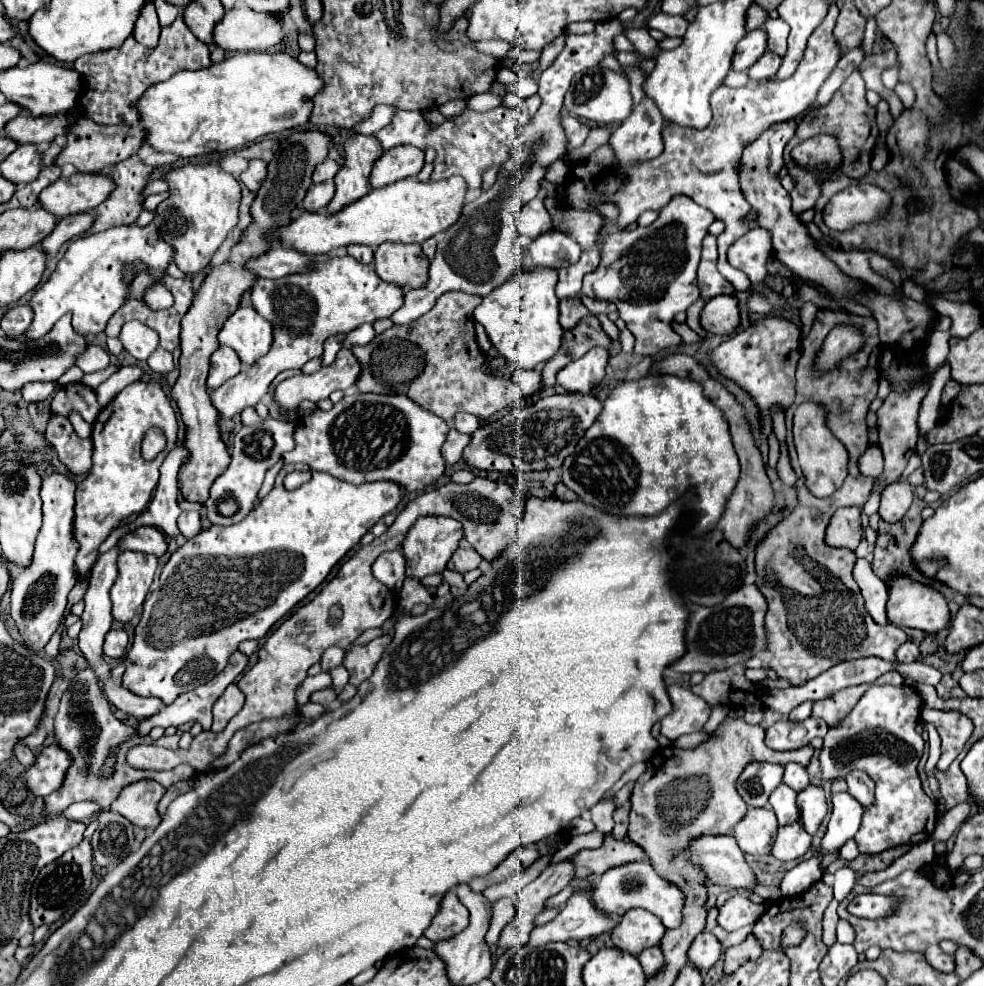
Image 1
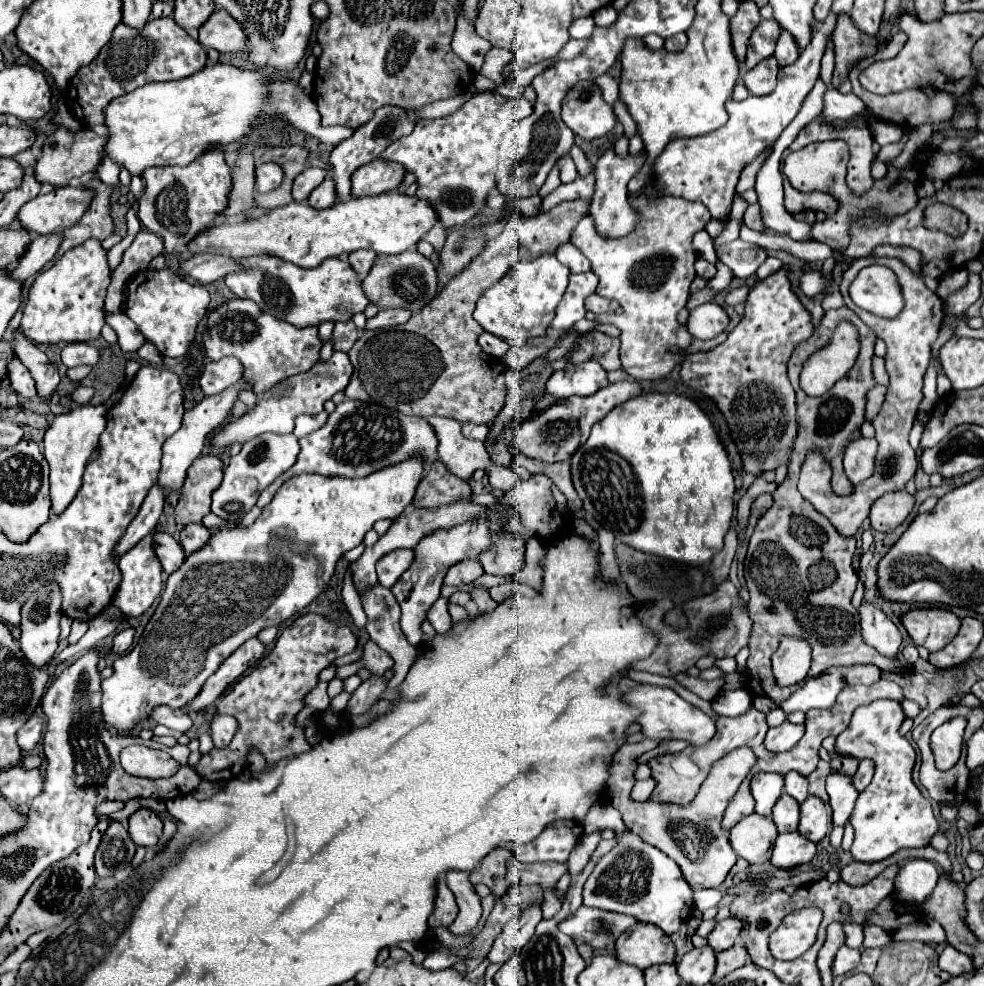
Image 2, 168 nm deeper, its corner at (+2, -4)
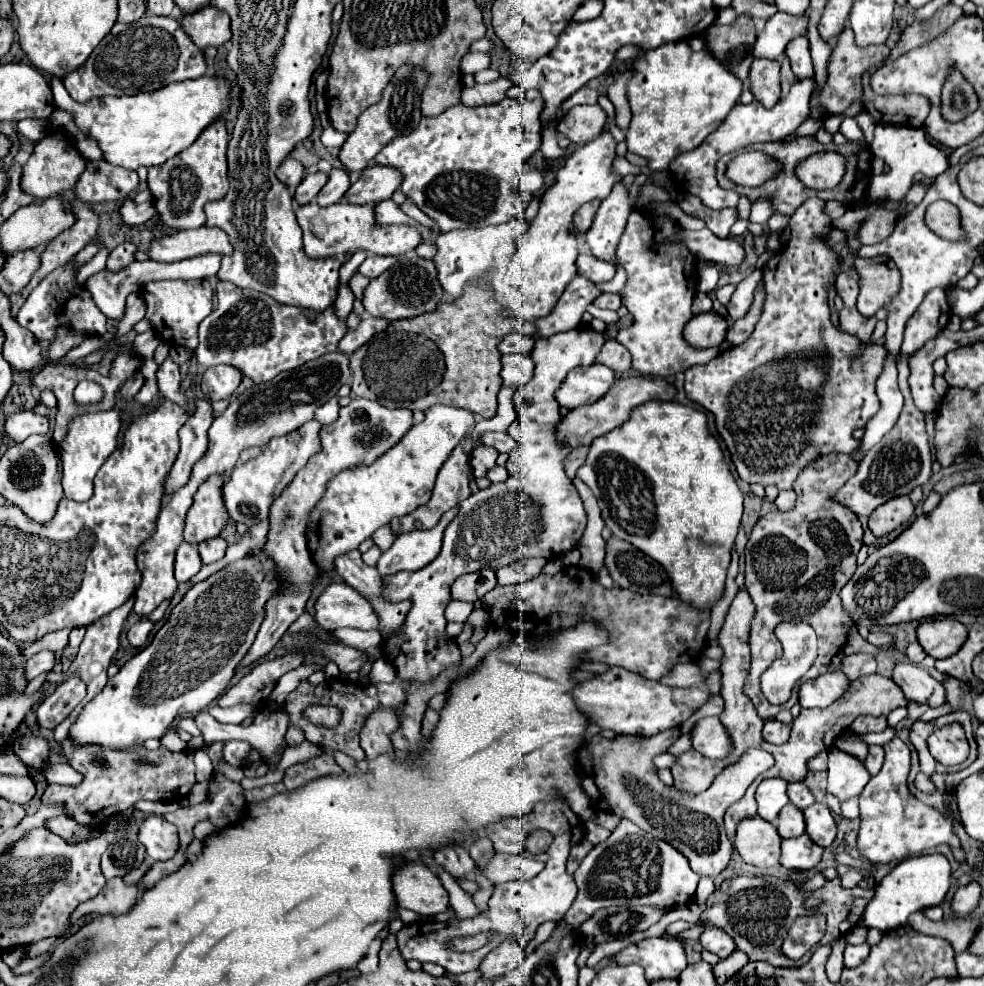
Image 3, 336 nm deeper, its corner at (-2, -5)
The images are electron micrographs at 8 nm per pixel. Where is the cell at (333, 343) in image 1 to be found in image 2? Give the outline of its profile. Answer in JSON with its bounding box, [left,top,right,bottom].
[332,321,358,351]

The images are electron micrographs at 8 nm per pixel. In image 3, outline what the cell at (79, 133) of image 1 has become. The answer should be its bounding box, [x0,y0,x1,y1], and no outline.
[20,138,84,200]

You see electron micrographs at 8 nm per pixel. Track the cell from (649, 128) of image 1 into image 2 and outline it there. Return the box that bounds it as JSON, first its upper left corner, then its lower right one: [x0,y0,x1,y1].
[590,147,646,237]

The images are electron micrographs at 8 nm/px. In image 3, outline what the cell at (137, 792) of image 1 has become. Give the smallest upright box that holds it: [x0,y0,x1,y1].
[138,816,180,860]

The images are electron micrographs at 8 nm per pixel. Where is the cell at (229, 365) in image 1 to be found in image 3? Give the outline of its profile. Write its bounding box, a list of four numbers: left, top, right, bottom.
[202,364,242,402]

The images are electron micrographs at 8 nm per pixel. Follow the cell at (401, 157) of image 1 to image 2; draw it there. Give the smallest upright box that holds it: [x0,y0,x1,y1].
[352,159,406,197]

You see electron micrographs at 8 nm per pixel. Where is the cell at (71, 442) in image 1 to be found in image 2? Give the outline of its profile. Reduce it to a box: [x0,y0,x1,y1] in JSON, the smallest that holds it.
[14,329,60,399]

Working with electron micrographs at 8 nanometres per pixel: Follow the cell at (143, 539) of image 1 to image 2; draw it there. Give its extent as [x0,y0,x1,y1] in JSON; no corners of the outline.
[154,533,184,575]

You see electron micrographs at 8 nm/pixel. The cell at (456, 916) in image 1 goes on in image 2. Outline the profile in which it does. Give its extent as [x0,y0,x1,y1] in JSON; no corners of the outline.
[428,875,458,927]

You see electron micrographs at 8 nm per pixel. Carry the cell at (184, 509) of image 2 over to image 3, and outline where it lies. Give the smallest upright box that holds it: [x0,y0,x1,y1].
[184,476,230,546]

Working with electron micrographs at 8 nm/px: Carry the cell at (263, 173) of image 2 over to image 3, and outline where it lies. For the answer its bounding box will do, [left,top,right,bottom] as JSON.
[276,158,306,190]

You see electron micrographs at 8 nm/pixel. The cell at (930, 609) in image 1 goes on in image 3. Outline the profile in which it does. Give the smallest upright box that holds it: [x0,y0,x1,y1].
[918,618,968,658]

